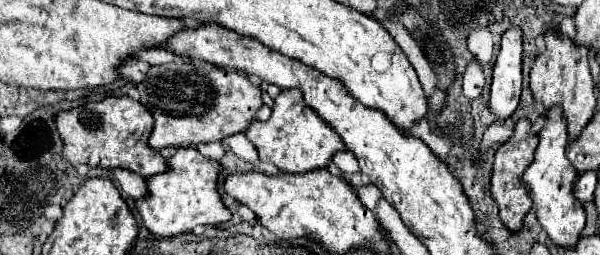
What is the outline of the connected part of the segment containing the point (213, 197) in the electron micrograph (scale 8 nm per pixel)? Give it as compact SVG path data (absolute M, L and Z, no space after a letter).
M179 148L175 156L169 158L171 168L159 176L147 178L149 194L137 200L143 224L149 232L161 238L179 236L191 232L195 226L219 226L231 220L231 212L221 200L217 178L221 174L221 164L217 160L205 158L197 148Z

